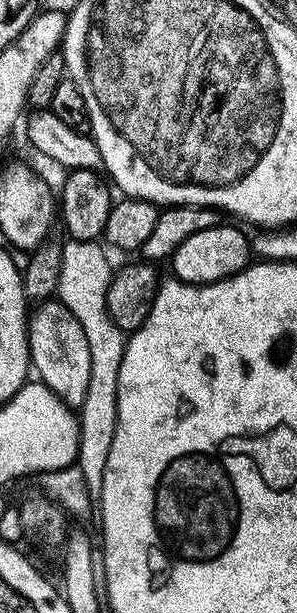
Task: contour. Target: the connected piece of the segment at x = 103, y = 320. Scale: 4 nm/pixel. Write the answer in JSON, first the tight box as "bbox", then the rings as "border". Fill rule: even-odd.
{"bbox":[56,240,128,495],"border":[[[67,240],[62,246],[62,269],[56,292],[57,300],[76,315],[76,323],[84,327],[88,338],[88,351],[92,351],[92,371],[88,375],[88,395],[77,414],[79,423],[79,453],[76,465],[83,472],[87,491],[91,495],[102,492],[104,467],[108,467],[108,451],[112,447],[112,435],[116,435],[118,422],[118,380],[120,363],[128,340],[127,334],[113,322],[108,311],[108,287],[112,266],[106,258],[107,250],[100,249],[96,241]]]}

